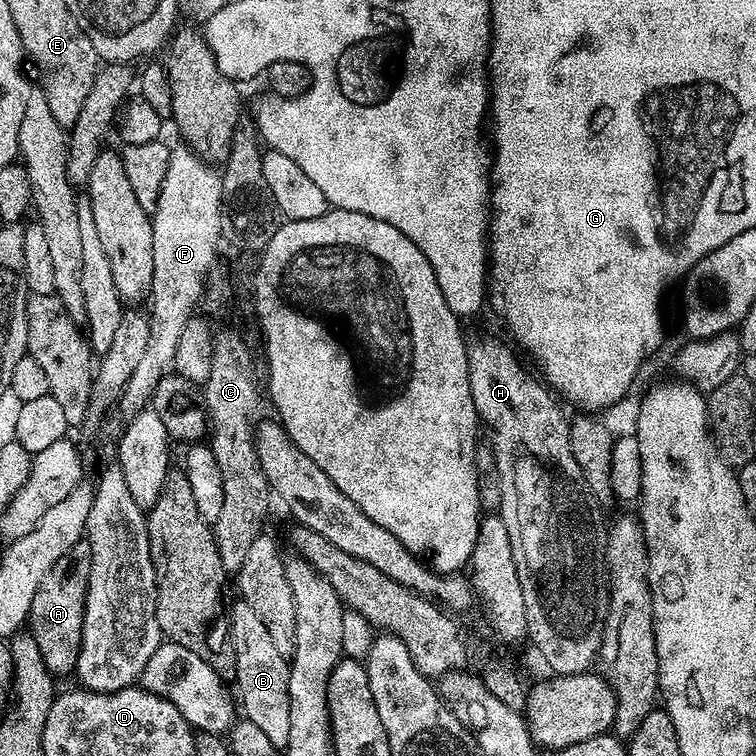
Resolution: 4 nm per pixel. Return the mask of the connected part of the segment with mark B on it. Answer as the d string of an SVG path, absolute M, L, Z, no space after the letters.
M237 599L235 603L236 605L233 608L231 605L228 612L228 637L234 646L234 662L236 663L234 696L239 707L241 709L244 707L243 719L254 722L254 726L259 726L266 734L266 738L274 742L276 748L283 750L290 742L290 674L288 673L290 660L278 651L265 624L258 619L258 613L242 599Z

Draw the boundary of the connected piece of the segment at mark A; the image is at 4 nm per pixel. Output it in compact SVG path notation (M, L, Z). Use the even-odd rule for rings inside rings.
M82 539L54 566L50 574L42 578L42 586L38 586L38 594L34 594L34 602L30 606L27 627L34 642L38 642L38 650L42 654L42 662L46 662L46 670L53 677L71 677L76 670L78 654L82 650L82 618L86 606L86 590L90 578L90 562L92 551L87 539Z

